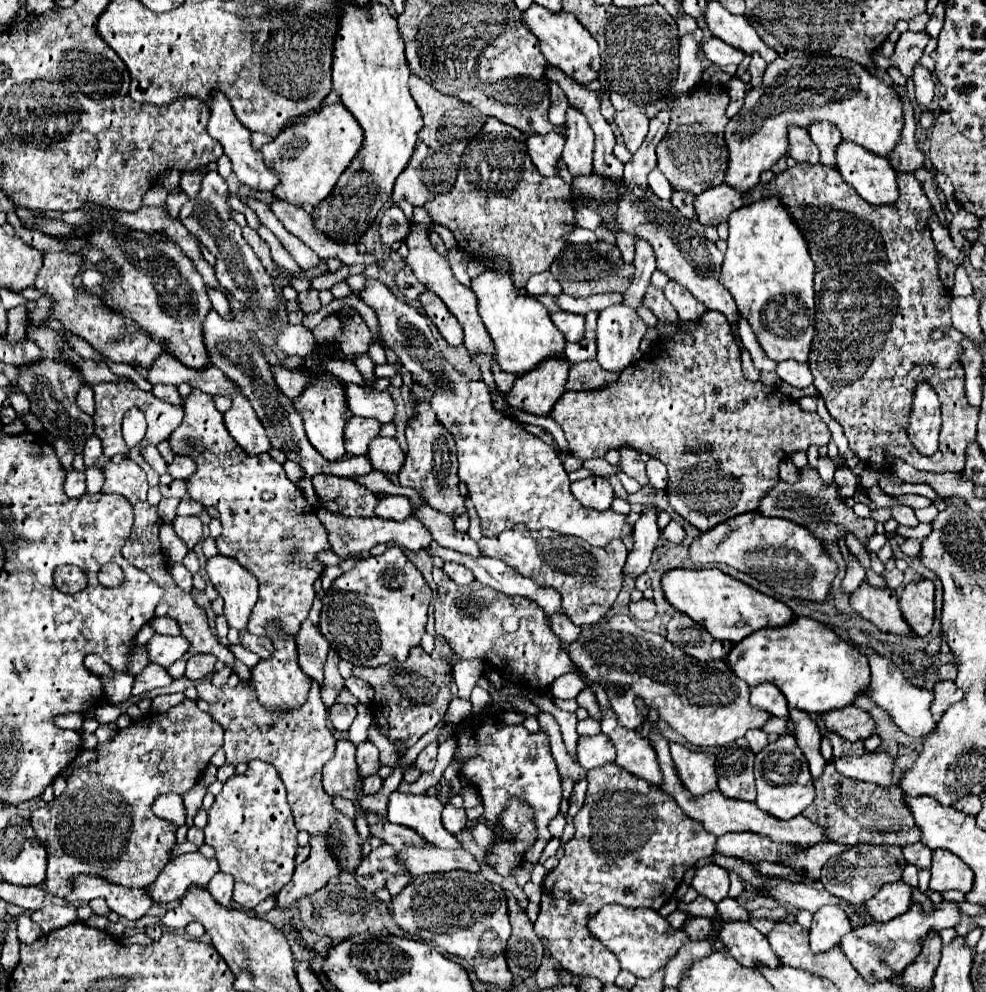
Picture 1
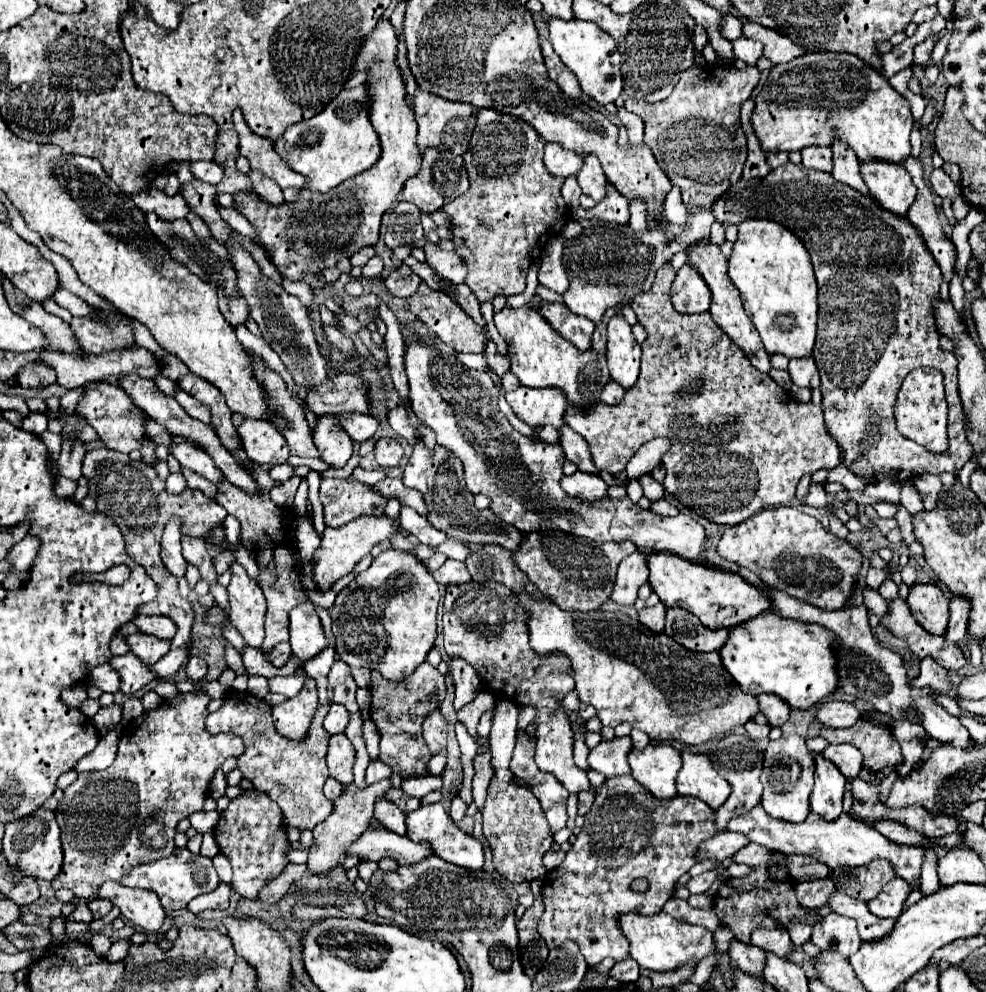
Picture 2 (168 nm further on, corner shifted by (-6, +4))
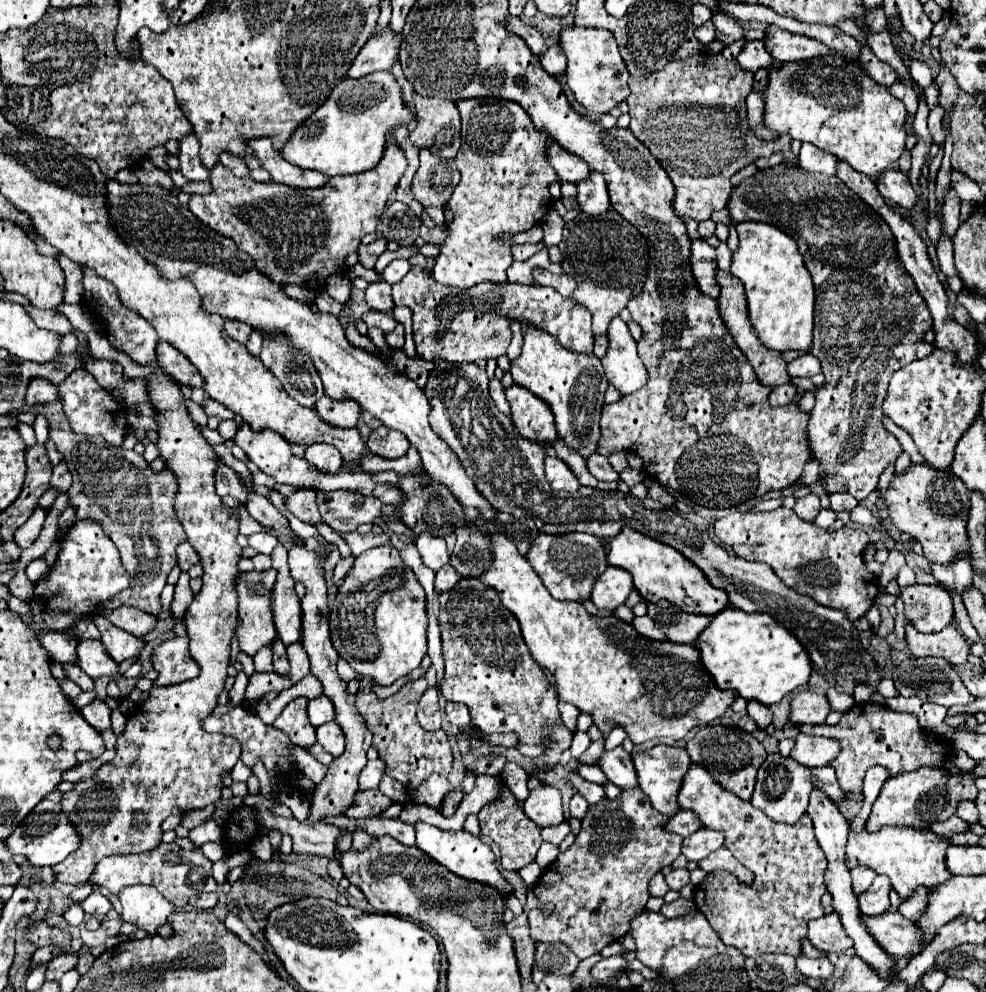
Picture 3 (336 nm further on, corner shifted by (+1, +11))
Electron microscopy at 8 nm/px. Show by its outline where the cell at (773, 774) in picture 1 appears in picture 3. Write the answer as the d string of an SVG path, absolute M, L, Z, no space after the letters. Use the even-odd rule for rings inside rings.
M773 751L767 753L763 765L757 769L757 785L751 797L751 805L759 807L767 817L771 817L777 823L795 823L807 811L811 789L811 769L797 763L791 757L783 757L779 751Z

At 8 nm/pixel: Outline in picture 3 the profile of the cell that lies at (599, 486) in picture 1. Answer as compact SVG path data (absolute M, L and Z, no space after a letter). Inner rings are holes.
M545 457L545 475L547 475L547 481L551 483L551 487L555 491L563 491L565 489L569 493L575 493L581 487L581 483L575 477L575 473L561 459Z

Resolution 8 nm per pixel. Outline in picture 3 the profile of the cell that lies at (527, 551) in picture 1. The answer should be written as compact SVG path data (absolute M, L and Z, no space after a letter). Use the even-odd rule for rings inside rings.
M541 533L527 553L527 561L537 571L547 591L555 599L569 599L583 603L591 597L591 589L599 579L599 573L607 569L607 549L605 541L591 537L587 533L563 533L563 535L545 535Z

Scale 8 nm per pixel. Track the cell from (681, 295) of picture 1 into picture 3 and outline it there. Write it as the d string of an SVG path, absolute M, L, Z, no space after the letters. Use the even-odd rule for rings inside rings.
M703 239L691 241L691 271L695 287L711 299L719 297L719 285L715 285L715 269L715 249Z

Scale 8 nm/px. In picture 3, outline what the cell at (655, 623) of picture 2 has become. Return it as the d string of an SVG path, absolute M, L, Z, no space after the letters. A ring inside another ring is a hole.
M643 615L643 617L635 617L633 619L633 623L631 623L635 629L637 629L637 633L641 633L643 637L653 637L655 641L657 639L667 639L657 627L655 627L655 621L649 617L649 615Z

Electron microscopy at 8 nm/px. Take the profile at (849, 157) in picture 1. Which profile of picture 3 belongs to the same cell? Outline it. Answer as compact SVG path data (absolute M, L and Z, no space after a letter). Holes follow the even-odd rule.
M887 169L885 173L881 173L875 179L877 191L881 193L883 199L887 201L895 201L899 207L911 209L917 203L917 195L915 189L909 181L909 175L905 171L899 169Z

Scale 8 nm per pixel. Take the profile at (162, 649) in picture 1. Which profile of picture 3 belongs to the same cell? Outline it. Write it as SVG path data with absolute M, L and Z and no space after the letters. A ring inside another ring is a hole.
M93 617L97 629L101 631L101 641L107 649L107 653L111 653L111 657L115 657L115 661L125 661L125 659L131 659L131 657L139 657L145 649L145 641L131 635L131 633L125 633L123 629L115 627L107 617Z

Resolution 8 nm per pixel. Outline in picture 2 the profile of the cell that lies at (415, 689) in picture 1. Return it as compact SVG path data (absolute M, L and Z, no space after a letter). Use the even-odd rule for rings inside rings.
M428 662L420 664L418 670L400 684L384 680L382 676L378 676L378 672L372 672L370 692L372 692L370 718L380 734L380 760L402 778L426 776L432 752L426 748L426 742L422 738L422 722L428 716L428 712L440 708L446 696L444 676Z

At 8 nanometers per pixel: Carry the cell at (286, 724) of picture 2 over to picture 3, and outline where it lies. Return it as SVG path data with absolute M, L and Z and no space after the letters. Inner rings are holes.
M297 697L293 699L281 715L273 721L273 727L281 729L291 741L299 747L311 747L315 743L315 727L307 721L307 699Z

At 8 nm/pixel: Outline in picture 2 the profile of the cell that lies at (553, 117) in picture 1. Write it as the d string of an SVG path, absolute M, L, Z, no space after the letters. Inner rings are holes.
M554 68L554 70L548 70L548 74L550 74L550 78L562 88L562 92L566 94L566 96L572 96L572 98L576 98L582 90L580 90L580 84L578 84L578 80L576 80L576 76L574 76L574 72L570 72L570 68Z

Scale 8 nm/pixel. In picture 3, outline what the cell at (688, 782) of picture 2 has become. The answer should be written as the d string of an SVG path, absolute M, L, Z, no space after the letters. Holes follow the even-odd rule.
M691 763L683 777L679 807L695 811L705 827L723 831L725 847L753 873L753 883L745 885L731 871L713 871L695 889L695 907L707 917L721 941L737 947L745 957L759 953L787 953L795 957L801 951L799 941L807 937L807 921L825 913L821 897L827 893L823 879L827 857L815 841L811 819L803 815L793 825L775 823L749 801L723 789L699 763Z

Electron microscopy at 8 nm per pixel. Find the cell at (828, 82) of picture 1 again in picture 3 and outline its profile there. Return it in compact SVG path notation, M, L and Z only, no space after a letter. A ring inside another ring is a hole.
M841 55L781 63L777 69L769 71L769 83L763 91L763 99L763 123L767 129L775 131L777 135L789 135L797 141L813 143L819 149L835 155L837 159L847 161L853 169L865 173L867 177L877 177L879 173L883 173L891 163L901 157L905 149L907 135L903 131L903 121L907 111L903 101L895 99L887 87L873 81L865 71L859 69L859 65L853 65Z

